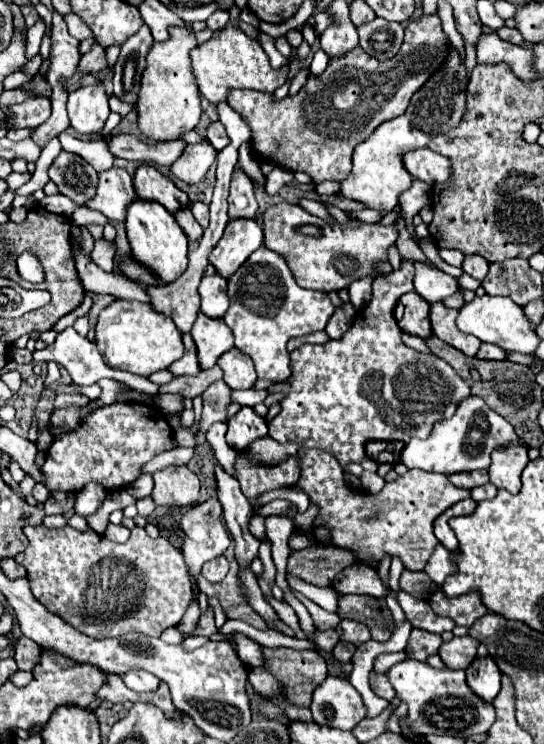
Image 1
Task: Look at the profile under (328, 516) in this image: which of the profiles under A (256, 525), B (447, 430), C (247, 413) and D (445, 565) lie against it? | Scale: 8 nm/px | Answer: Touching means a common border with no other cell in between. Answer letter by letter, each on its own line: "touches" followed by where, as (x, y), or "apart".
A: apart
B: touches (429, 471)
C: touches (252, 442)
D: touches (430, 556)

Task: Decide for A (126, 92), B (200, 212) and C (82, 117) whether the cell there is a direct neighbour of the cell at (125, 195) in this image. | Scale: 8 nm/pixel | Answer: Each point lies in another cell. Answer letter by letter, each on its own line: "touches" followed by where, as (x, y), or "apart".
A: apart
B: apart
C: apart

